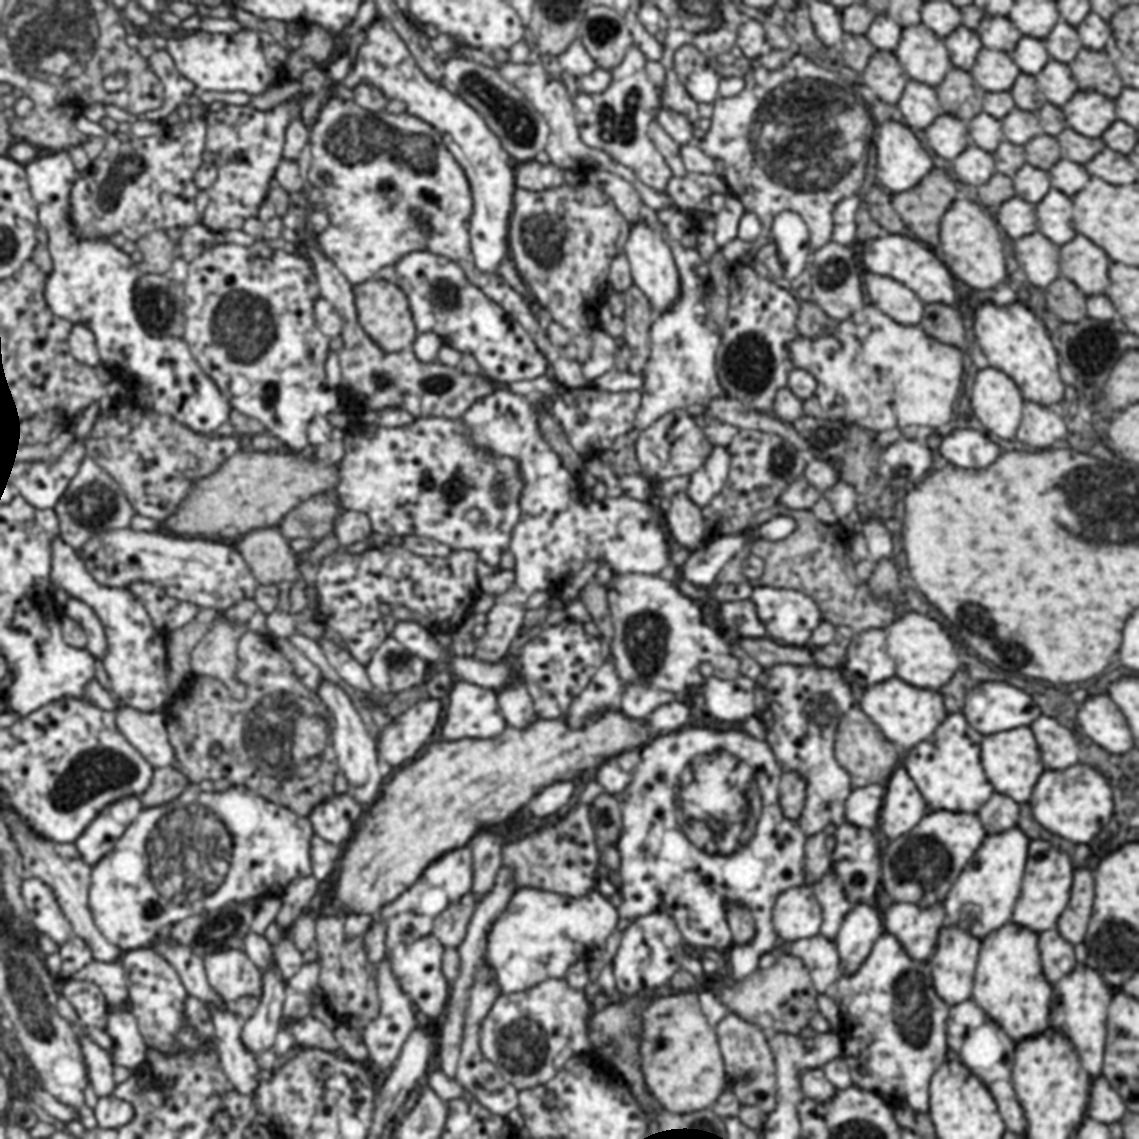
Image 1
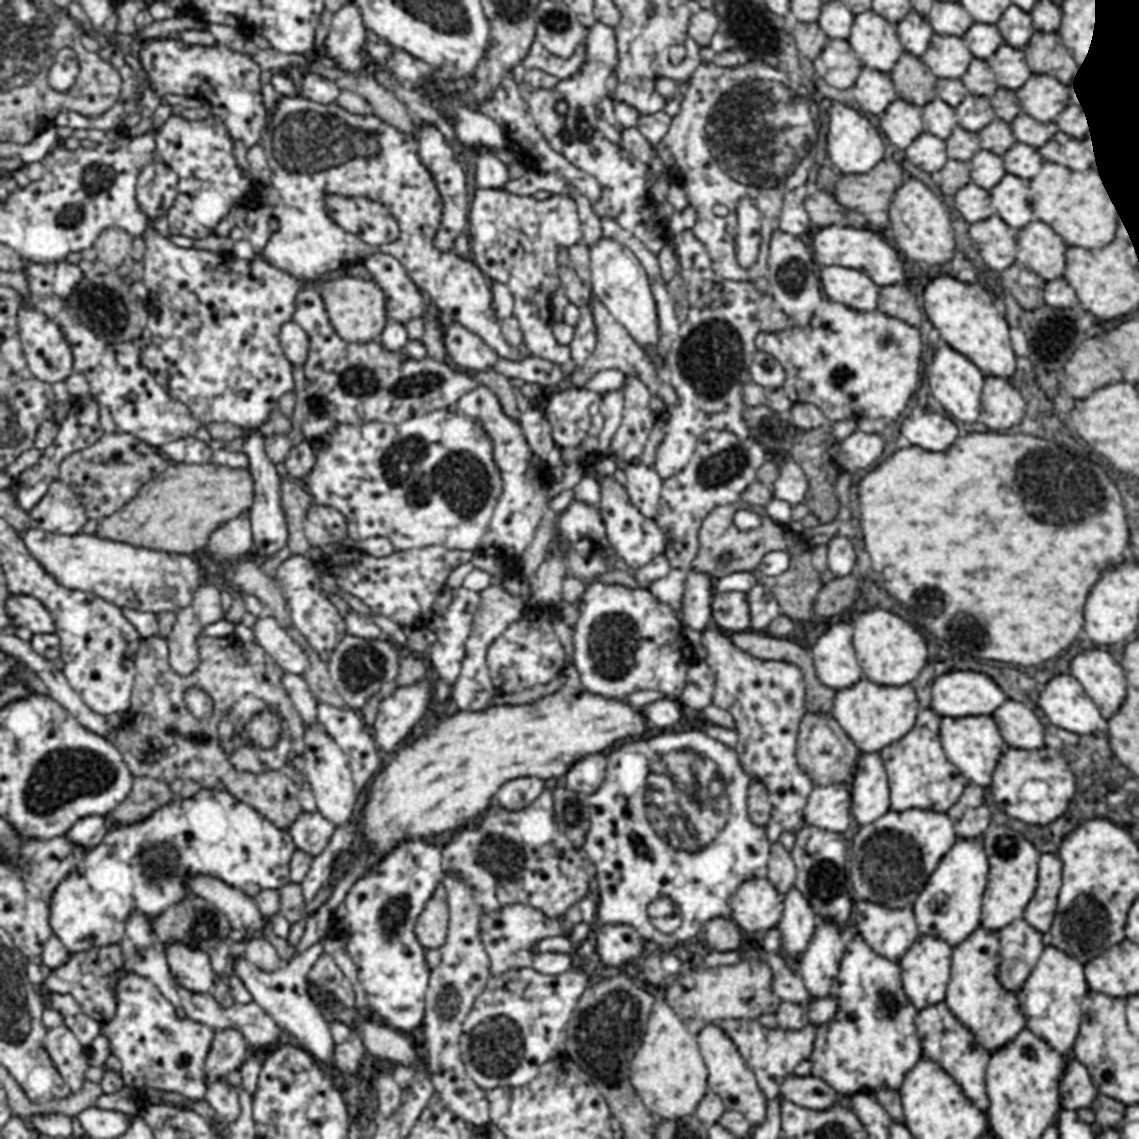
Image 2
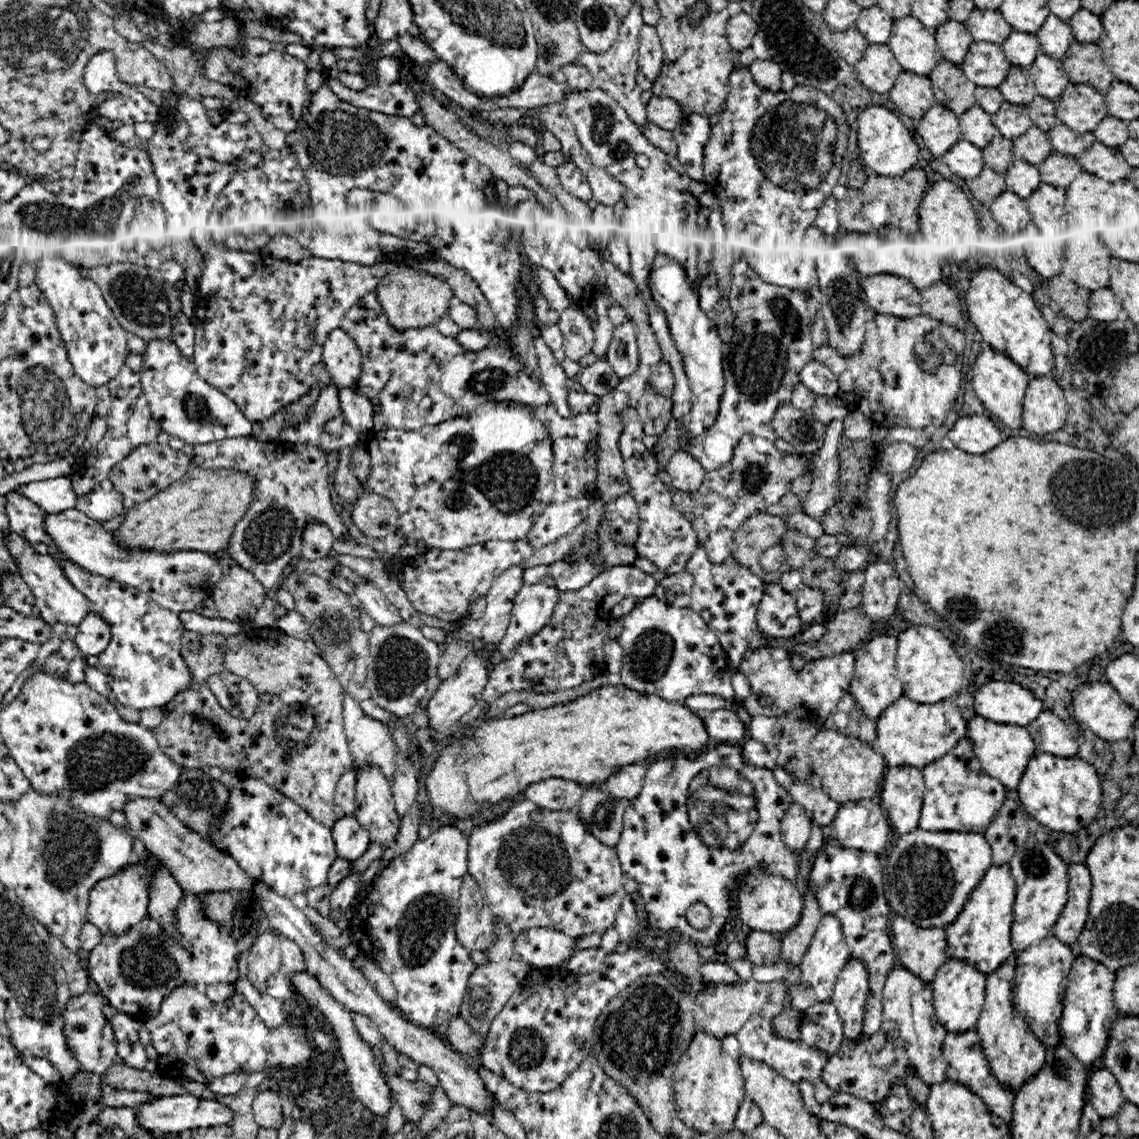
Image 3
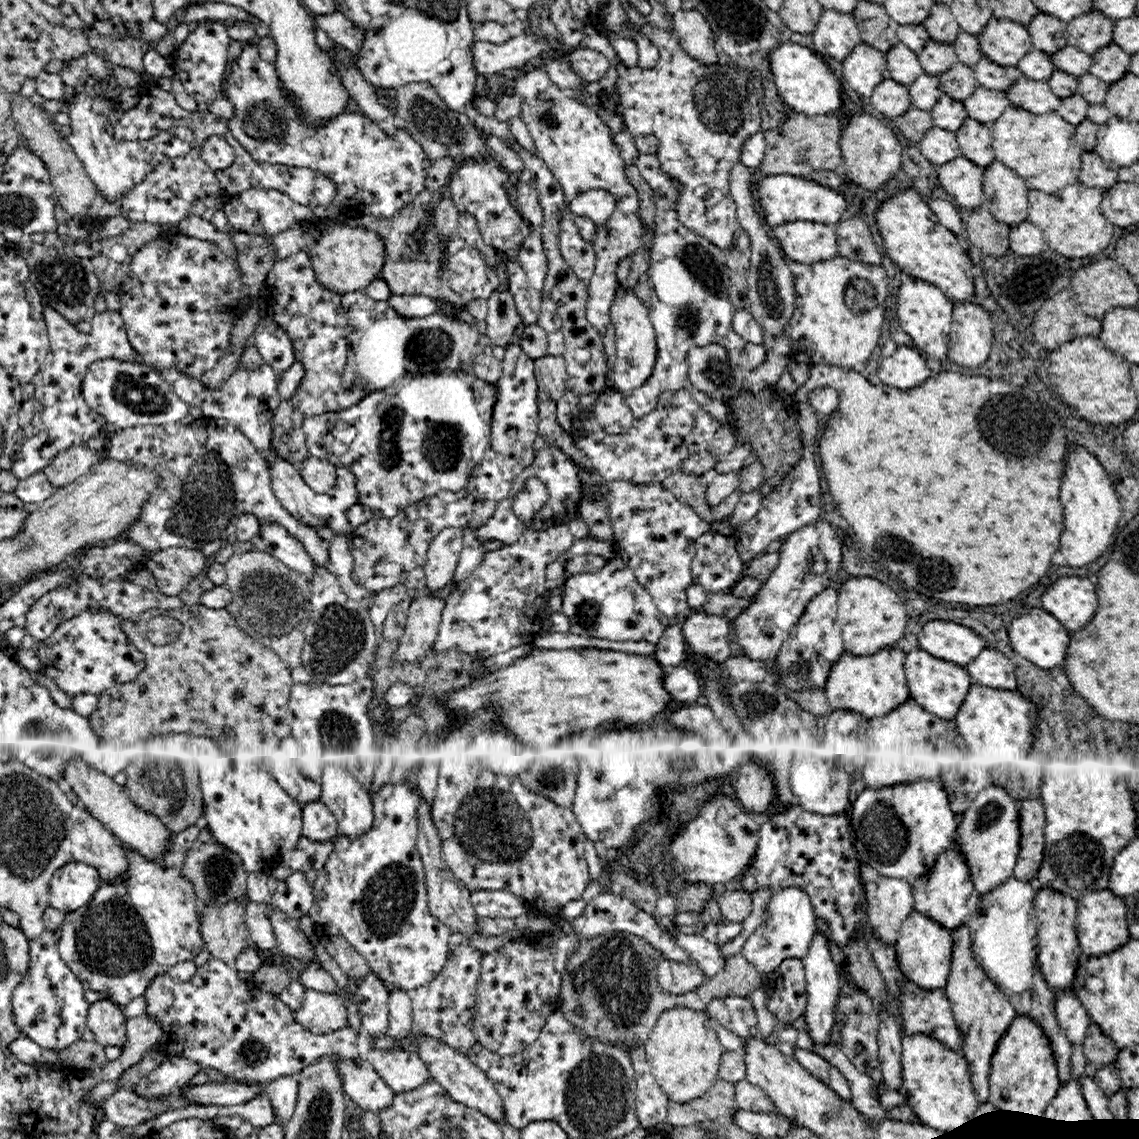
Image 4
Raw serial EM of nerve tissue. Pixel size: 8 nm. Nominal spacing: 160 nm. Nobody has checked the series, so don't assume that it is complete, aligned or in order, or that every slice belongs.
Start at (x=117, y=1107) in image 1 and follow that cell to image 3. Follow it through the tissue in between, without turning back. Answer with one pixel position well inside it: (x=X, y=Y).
(x=169, y=1115)

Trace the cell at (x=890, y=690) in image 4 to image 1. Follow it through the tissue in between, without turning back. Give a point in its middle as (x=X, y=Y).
(x=907, y=715)

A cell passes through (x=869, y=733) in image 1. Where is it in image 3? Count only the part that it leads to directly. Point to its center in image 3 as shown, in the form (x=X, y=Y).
(x=851, y=770)

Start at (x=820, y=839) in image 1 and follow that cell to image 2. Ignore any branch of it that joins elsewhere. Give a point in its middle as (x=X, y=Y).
(x=782, y=871)

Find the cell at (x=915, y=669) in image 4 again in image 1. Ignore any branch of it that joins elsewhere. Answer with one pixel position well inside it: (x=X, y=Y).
(x=1011, y=759)

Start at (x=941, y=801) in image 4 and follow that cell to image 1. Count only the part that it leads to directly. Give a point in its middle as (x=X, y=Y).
(x=920, y=867)

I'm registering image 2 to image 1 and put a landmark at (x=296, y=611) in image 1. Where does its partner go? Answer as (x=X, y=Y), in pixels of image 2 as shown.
(x=261, y=614)

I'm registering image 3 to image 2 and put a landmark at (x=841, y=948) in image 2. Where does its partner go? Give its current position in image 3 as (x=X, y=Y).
(x=874, y=957)

